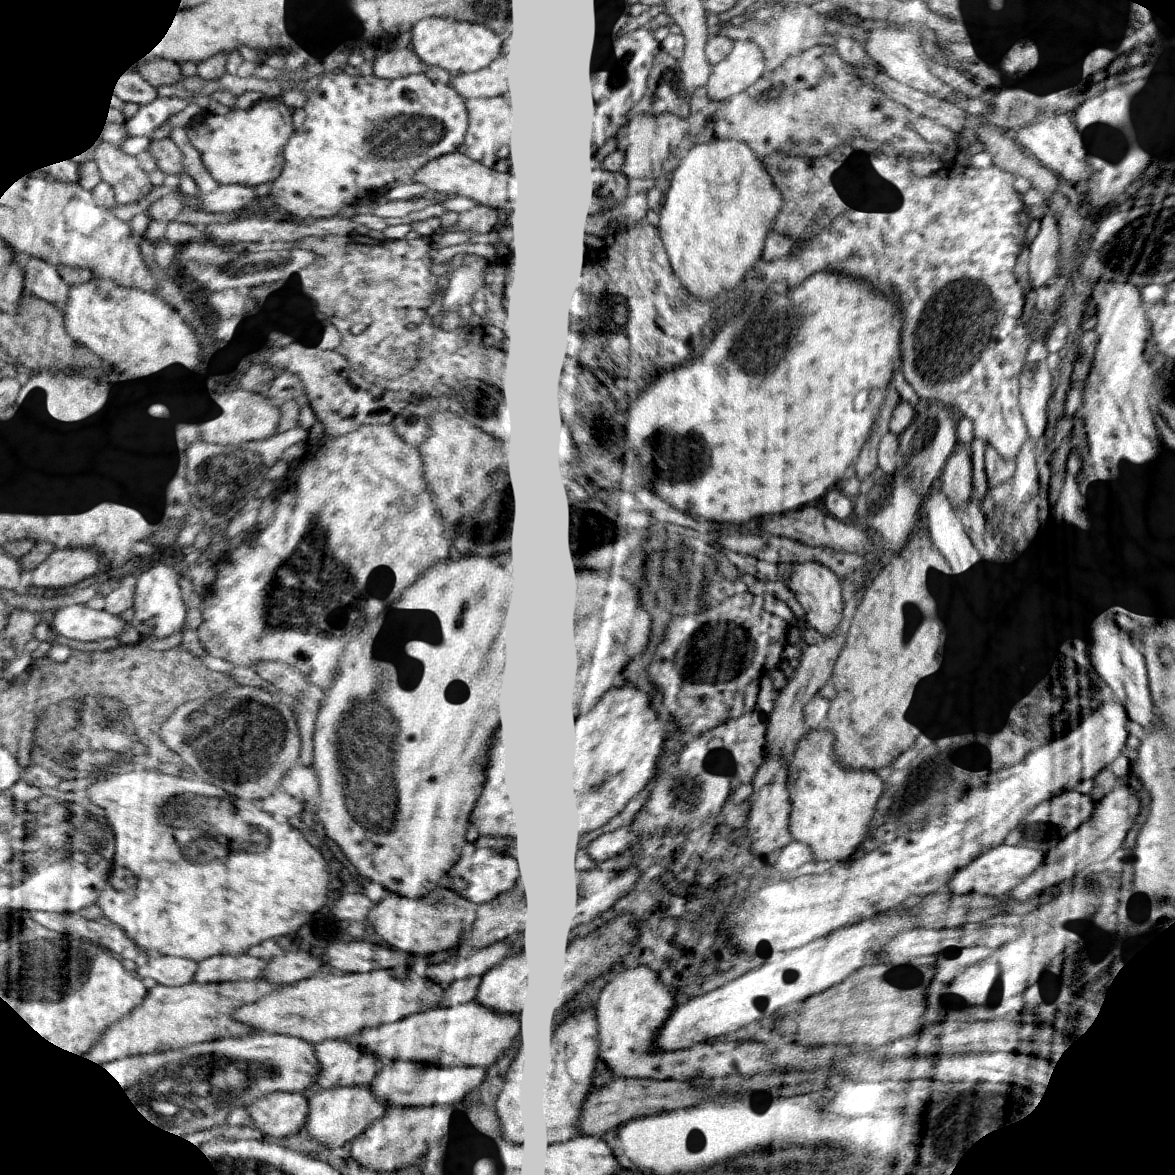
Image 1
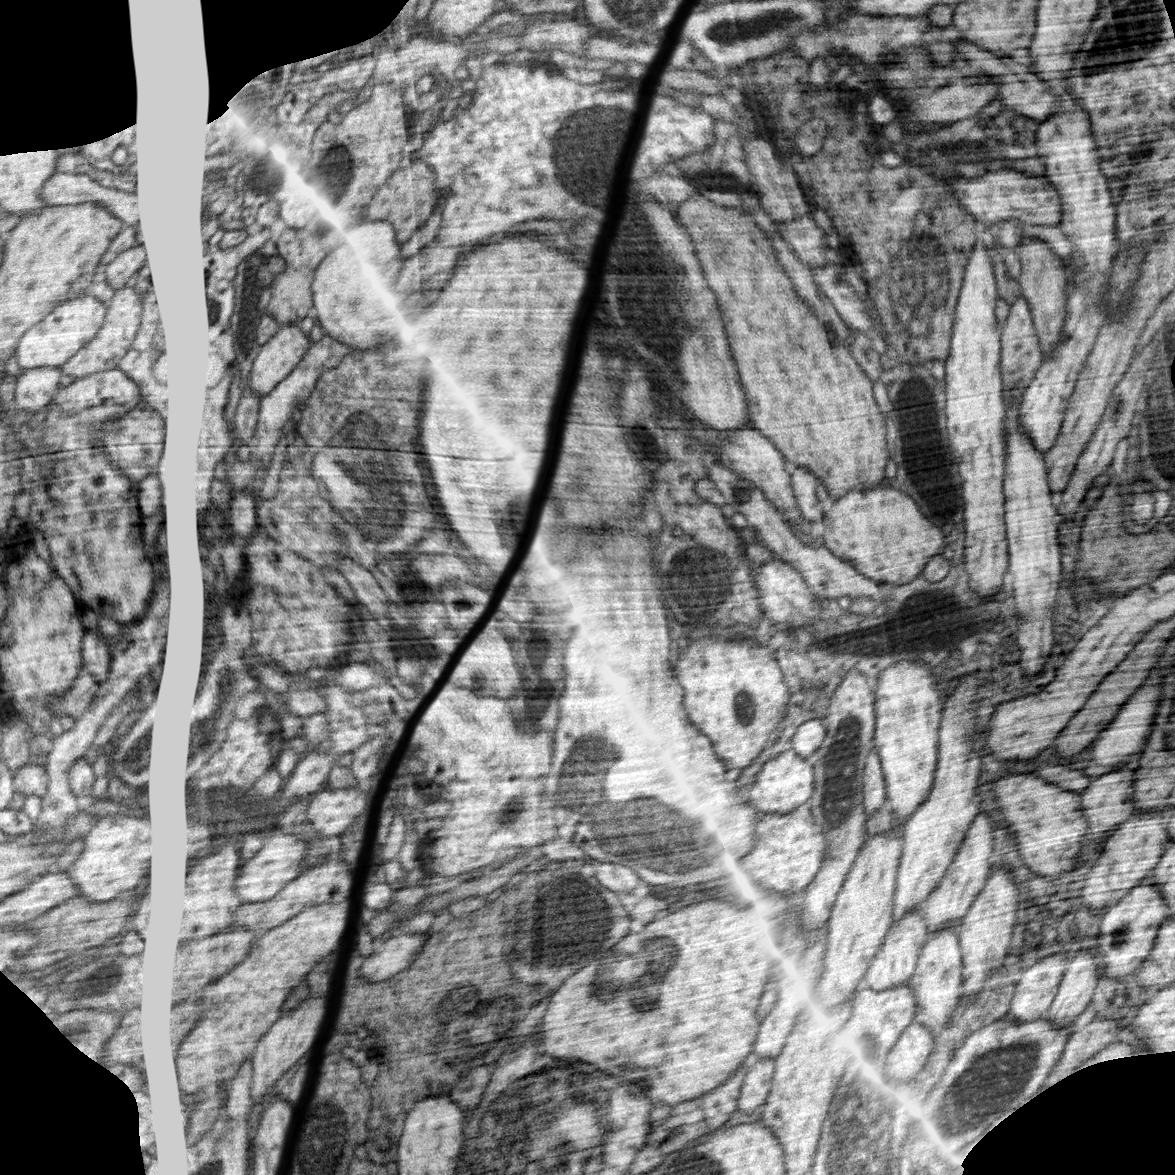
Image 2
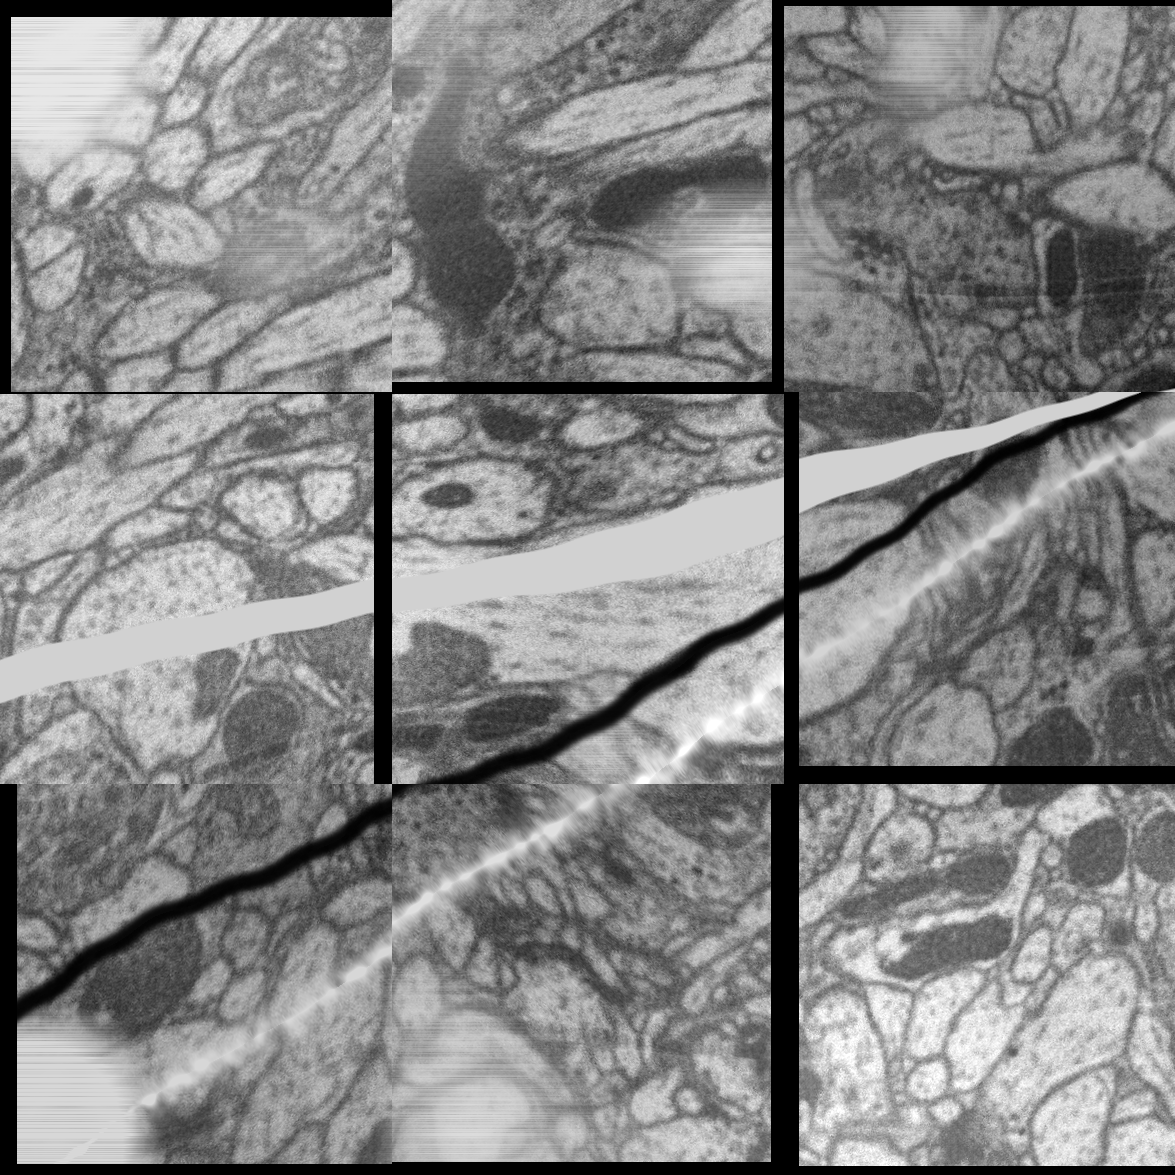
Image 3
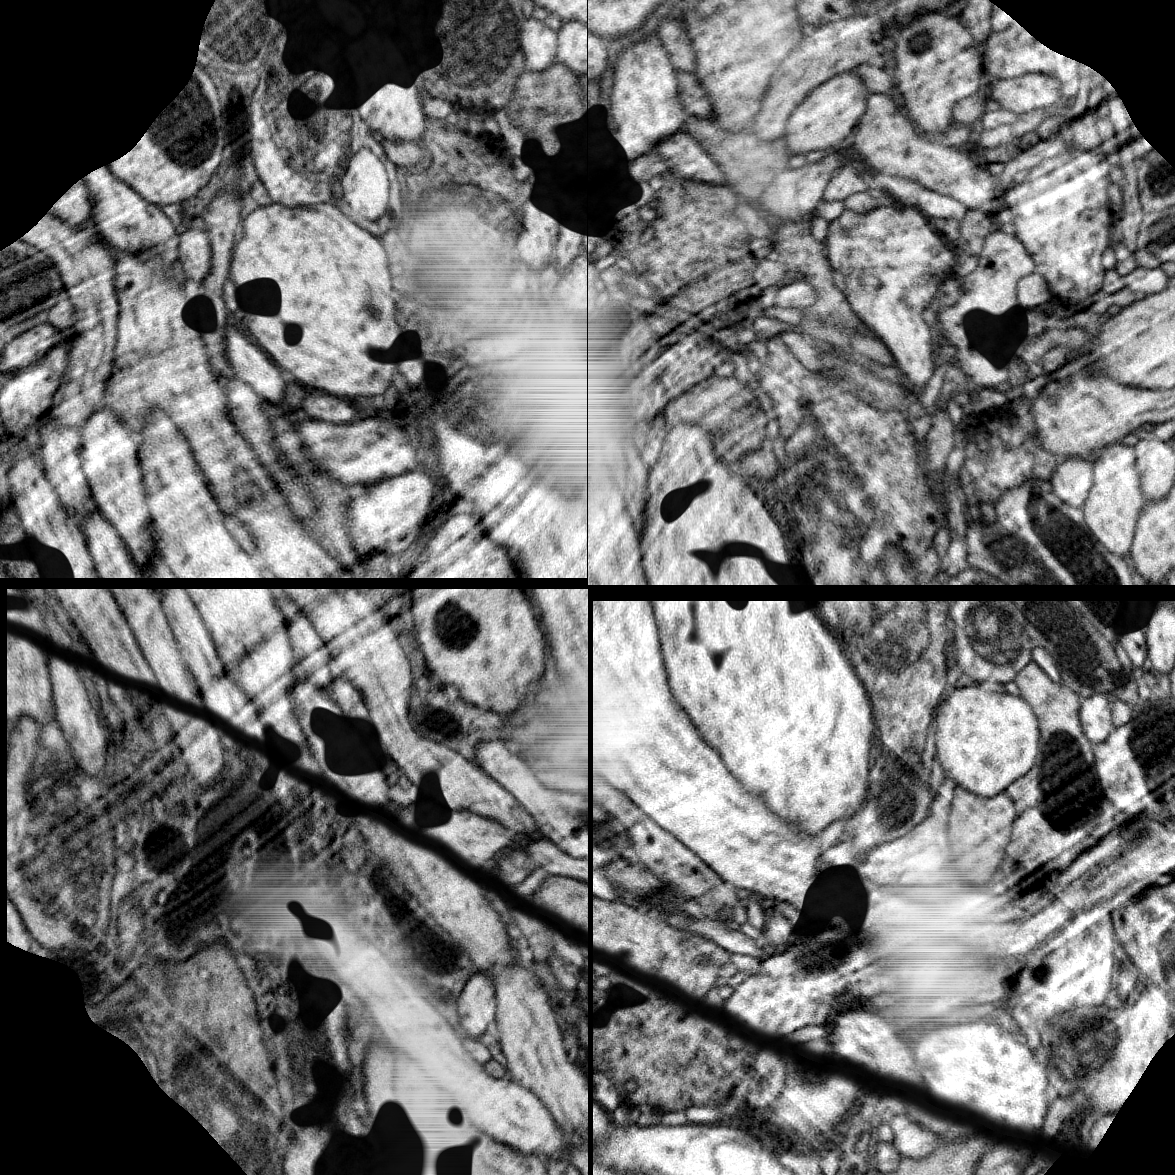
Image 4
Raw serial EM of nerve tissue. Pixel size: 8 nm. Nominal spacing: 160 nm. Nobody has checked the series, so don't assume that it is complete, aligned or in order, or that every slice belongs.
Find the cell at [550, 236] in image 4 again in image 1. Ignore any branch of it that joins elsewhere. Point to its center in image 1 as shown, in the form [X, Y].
[77, 623]

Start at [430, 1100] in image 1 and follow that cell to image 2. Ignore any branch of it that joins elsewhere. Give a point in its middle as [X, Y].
[963, 883]

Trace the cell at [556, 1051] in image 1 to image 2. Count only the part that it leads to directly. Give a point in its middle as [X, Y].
[1048, 819]

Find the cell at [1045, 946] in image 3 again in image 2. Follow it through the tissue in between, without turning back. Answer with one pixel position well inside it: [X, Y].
[128, 263]

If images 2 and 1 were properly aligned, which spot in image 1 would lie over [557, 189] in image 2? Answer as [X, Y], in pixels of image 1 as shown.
[909, 318]

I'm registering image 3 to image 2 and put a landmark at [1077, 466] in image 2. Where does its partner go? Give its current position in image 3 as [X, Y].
[620, 52]

